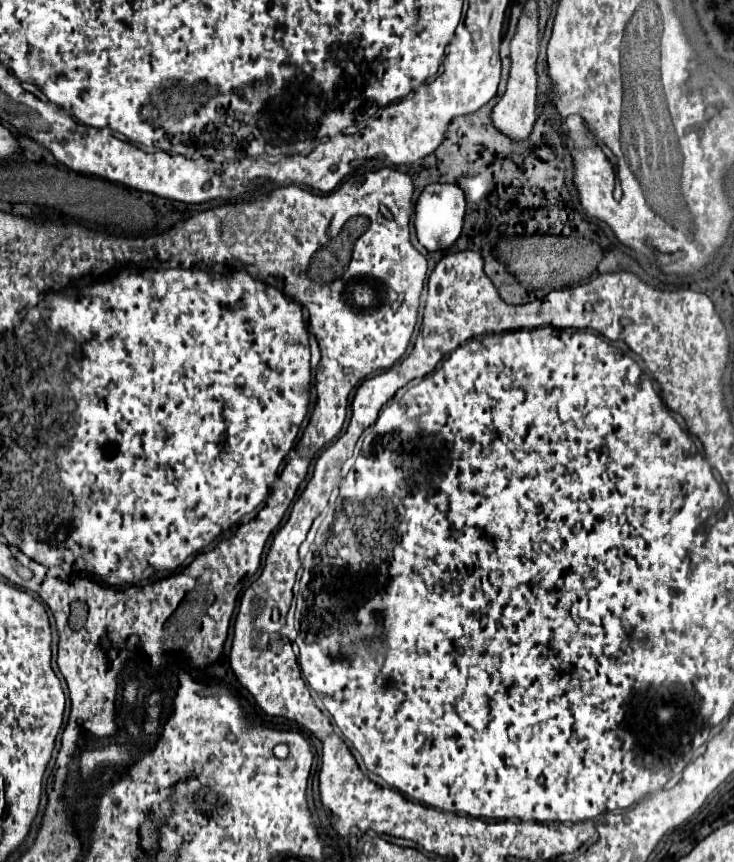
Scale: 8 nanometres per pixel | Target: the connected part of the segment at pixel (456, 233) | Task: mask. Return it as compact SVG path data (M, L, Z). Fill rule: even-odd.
M432 183L432 185L424 187L422 195L416 201L416 215L414 215L414 225L416 225L418 241L430 253L450 249L456 243L456 239L460 237L460 233L462 233L464 211L466 211L466 199L464 199L464 191L458 185Z

